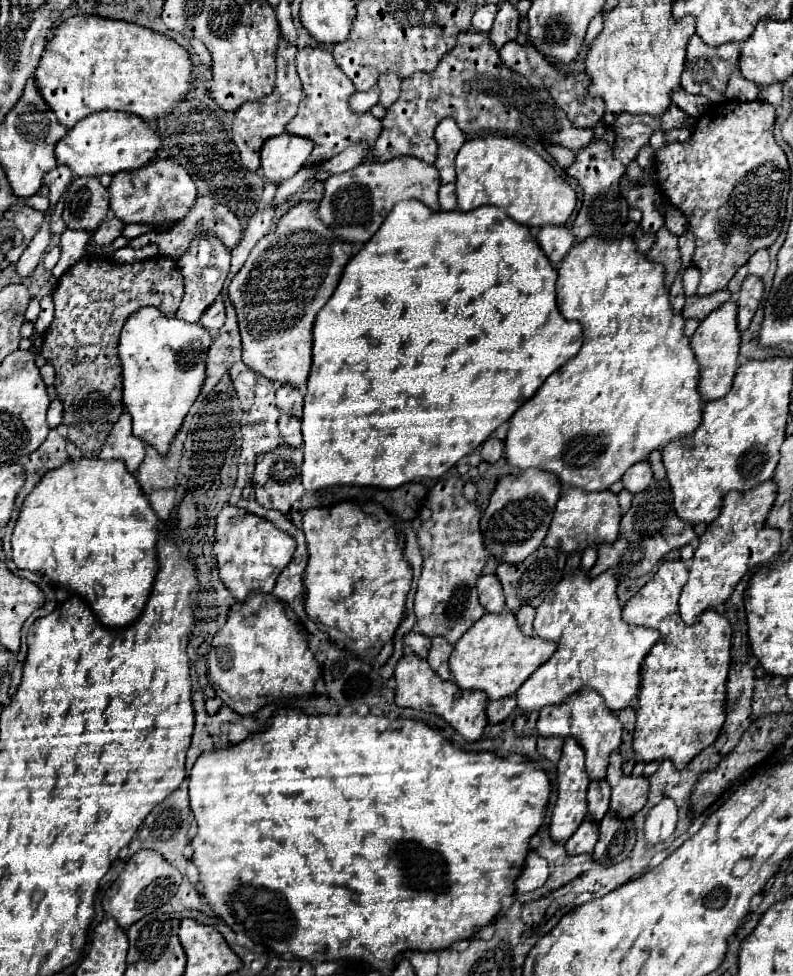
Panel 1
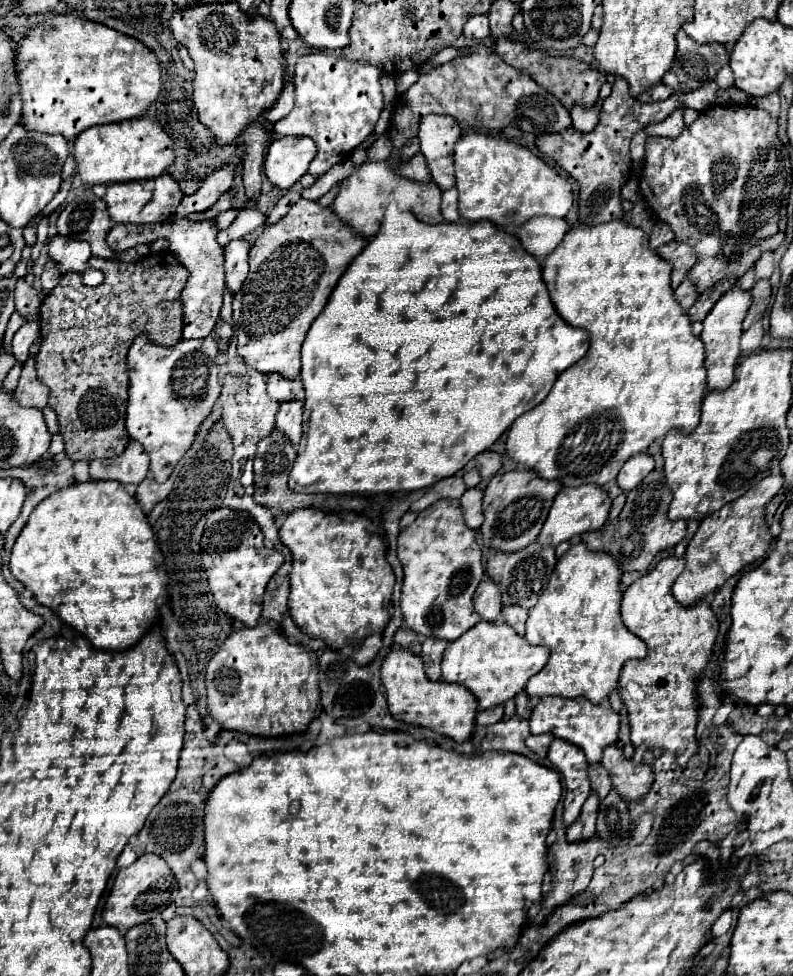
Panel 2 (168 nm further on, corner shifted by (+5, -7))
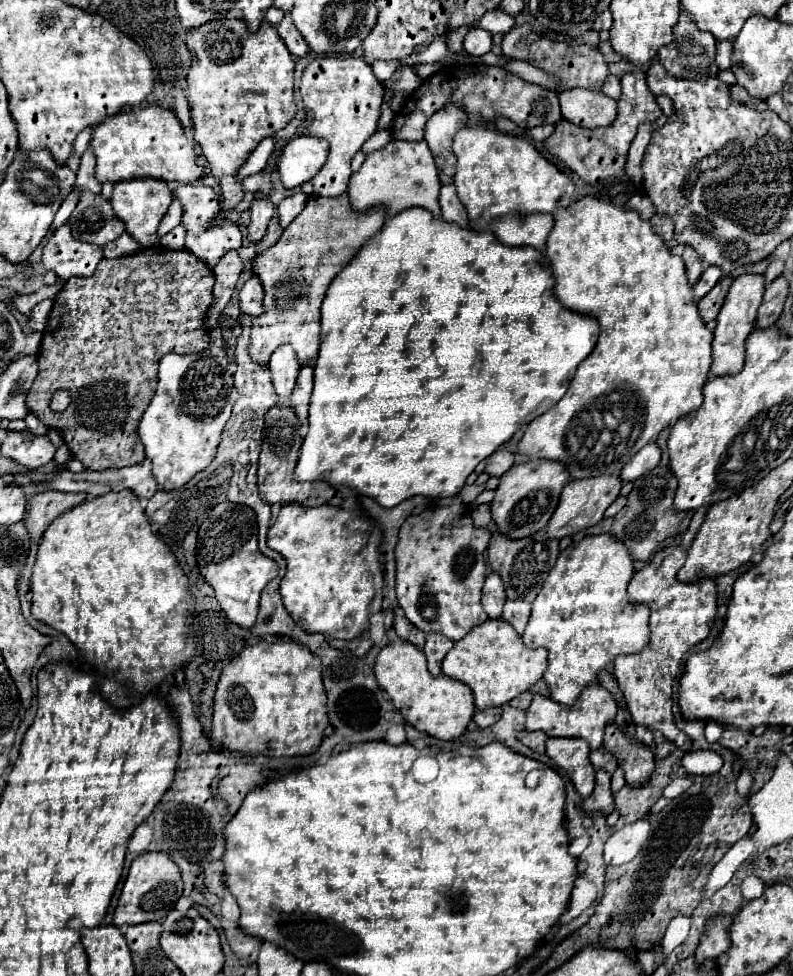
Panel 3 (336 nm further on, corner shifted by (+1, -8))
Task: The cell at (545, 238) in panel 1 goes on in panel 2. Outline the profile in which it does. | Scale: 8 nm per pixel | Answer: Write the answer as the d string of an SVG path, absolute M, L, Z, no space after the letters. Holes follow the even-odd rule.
M538 217L530 219L526 227L518 229L518 239L530 255L534 255L538 261L544 261L558 247L558 243L562 243L566 233L568 233L566 219Z

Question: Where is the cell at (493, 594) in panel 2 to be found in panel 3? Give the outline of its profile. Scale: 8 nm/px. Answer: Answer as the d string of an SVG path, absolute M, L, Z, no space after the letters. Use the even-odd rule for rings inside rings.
M490 572L486 576L484 588L482 588L482 606L484 606L484 612L488 614L488 618L500 618L504 602L506 602L504 584L496 572Z

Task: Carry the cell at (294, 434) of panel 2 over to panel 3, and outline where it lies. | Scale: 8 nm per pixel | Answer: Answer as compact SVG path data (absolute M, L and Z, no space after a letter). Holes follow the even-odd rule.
M304 364L298 372L294 394L290 396L292 408L298 412L300 422L306 422L308 418L308 404L312 396L312 374L314 374L314 364Z

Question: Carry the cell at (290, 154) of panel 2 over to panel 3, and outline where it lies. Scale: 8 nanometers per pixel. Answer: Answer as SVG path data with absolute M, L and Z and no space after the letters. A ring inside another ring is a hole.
M296 136L292 138L278 156L278 174L288 190L302 186L312 180L328 160L330 146L322 138Z

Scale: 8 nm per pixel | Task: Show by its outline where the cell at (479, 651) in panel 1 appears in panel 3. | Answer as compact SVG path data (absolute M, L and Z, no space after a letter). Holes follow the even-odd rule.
M486 620L452 646L442 662L442 674L470 686L476 708L484 710L490 706L504 706L512 698L534 686L546 672L546 658L546 648L526 648L522 638L504 620Z

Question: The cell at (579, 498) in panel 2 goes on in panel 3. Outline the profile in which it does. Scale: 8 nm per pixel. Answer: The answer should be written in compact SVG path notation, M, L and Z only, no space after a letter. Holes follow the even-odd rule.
M614 474L594 476L590 480L572 480L572 482L568 482L562 490L556 512L552 514L552 518L546 526L546 532L550 534L550 538L564 538L564 536L576 534L580 530L586 530L586 528L598 524L604 516L604 510L618 498L620 486L622 486L622 480L620 480L620 476L614 476Z

